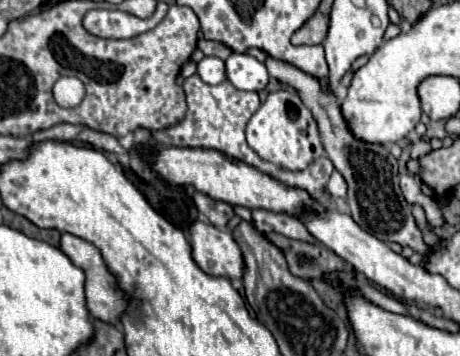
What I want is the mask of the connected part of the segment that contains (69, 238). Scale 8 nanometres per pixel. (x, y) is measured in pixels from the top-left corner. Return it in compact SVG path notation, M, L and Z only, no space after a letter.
M62 233L62 237L60 237L60 251L66 253L70 257L70 261L76 267L80 267L84 271L84 275L86 275L84 291L86 291L86 307L88 307L88 313L92 317L100 319L100 321L112 321L112 323L116 323L120 319L120 313L126 307L126 301L124 301L120 289L116 287L116 279L108 273L108 269L104 265L104 259L100 257L100 251L92 243L84 241L84 239L76 237L76 235L70 235L70 233Z

